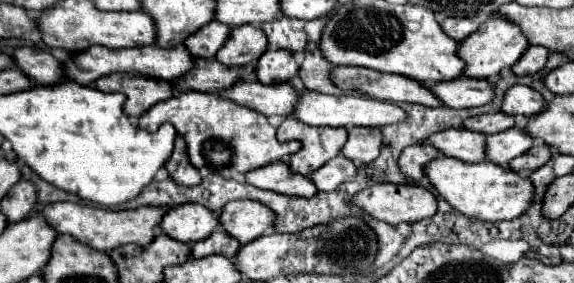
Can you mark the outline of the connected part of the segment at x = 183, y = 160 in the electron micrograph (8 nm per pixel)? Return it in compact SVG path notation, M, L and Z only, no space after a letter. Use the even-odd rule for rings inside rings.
M179 134L175 140L175 150L173 156L167 160L165 164L169 176L175 182L181 182L183 186L195 186L197 182L201 182L201 174L199 170L189 162L189 154L187 154L187 144L185 138Z

